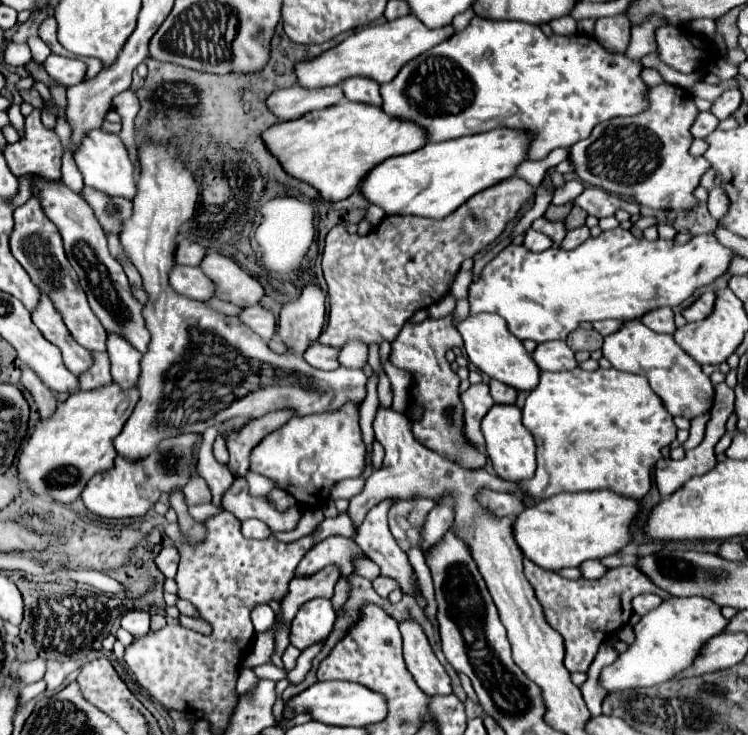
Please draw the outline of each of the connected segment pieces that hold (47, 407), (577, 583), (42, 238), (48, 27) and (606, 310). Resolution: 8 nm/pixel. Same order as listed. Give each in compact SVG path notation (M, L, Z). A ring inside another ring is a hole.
M22 366L22 378L20 378L22 386L32 394L36 406L38 406L38 412L40 412L40 418L46 418L54 412L54 408L58 406L58 400L56 396L50 392L50 388L36 376L36 372L28 366Z
M524 560L524 568L526 568L526 578L532 584L536 598L544 608L548 624L552 624L552 628L564 638L564 648L566 648L564 666L568 668L568 672L586 672L590 668L600 644L628 624L632 616L630 602L634 596L652 592L664 600L672 598L668 592L654 586L654 582L636 566L610 568L598 580L586 580L586 578L568 580L562 578L558 572L542 572L542 568L534 568L530 560Z
M38 196L28 198L26 204L22 204L20 208L14 210L14 230L10 234L10 250L12 250L14 258L20 262L20 266L28 272L34 286L38 286L38 290L52 300L54 308L60 312L72 338L80 346L84 346L92 352L106 352L108 334L102 328L100 320L94 316L94 312L90 310L86 294L78 284L76 272L66 258L66 252L62 246L62 236L60 236L56 224L52 224L52 220L44 214Z
M48 16L48 18L40 24L38 34L40 34L40 38L50 46L50 50L52 50L54 54L60 54L60 56L72 56L72 54L58 42L58 28L56 28L54 16Z
M614 228L602 232L598 238L586 240L586 244L576 250L548 248L540 254L530 252L524 244L508 244L492 262L484 266L478 280L468 288L470 314L492 312L506 320L508 330L518 340L566 340L566 336L576 330L582 322L596 322L606 318L634 320L642 314L660 306L678 306L692 296L696 288L710 284L720 274L728 270L732 250L716 242L712 234L702 234L691 238L686 244L674 244L672 240L636 240L630 230Z

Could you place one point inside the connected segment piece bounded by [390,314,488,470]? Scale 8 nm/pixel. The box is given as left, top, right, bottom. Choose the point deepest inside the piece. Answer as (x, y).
(419, 349)

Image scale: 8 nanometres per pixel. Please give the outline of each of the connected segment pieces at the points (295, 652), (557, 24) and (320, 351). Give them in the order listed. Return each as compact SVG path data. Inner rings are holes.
M288 646L288 648L286 648L286 652L282 654L284 668L286 668L286 670L292 670L292 668L296 666L296 660L298 660L298 656L300 656L300 650L298 650L298 648L294 648L294 646Z
M568 16L550 20L548 24L550 24L550 28L554 30L554 34L558 34L558 36L570 36L570 34L574 34L574 22L572 22Z
M314 342L310 344L310 348L304 352L304 360L308 364L312 364L314 368L320 368L320 370L336 370L340 366L338 362L338 348L332 348L332 346L326 346L326 344L320 344L320 342Z

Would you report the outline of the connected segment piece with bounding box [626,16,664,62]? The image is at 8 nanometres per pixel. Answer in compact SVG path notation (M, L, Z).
M652 16L644 24L632 26L632 40L630 40L630 46L626 50L626 56L630 56L630 60L640 62L646 54L654 52L654 30L662 24L664 22L660 18Z

